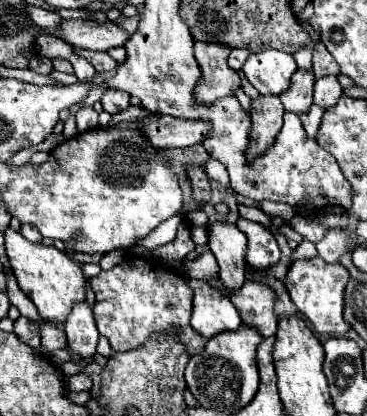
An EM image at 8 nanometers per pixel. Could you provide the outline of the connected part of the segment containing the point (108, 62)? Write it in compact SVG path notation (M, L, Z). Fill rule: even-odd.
M75 49L75 53L79 53L81 57L85 57L89 63L93 63L93 67L99 73L107 73L113 71L117 67L117 61L109 55L109 53L101 53L101 51L87 51L87 49Z

